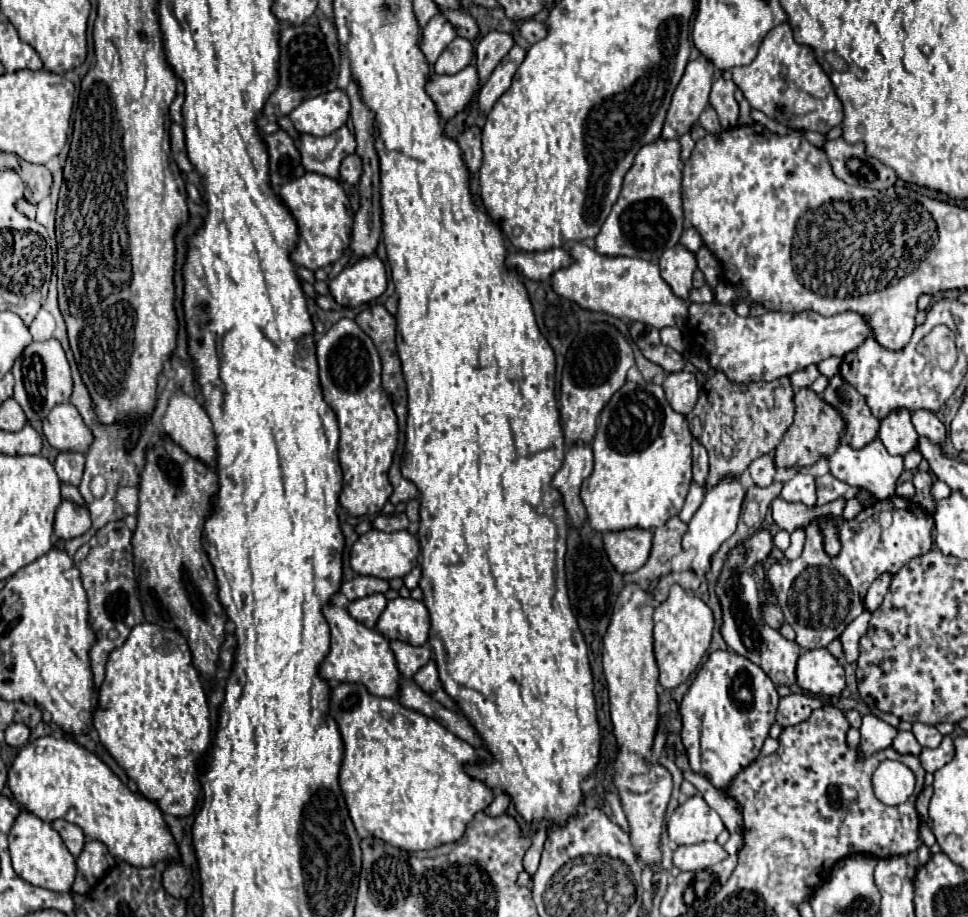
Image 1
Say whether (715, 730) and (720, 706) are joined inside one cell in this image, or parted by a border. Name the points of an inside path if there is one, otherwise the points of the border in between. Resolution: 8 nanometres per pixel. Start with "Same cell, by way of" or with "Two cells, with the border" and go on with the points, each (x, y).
Same cell, by way of (718, 726)

